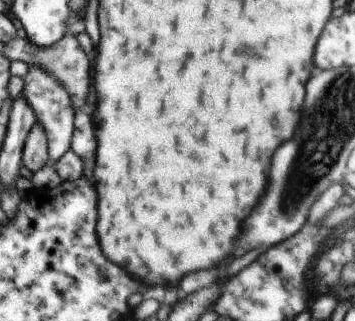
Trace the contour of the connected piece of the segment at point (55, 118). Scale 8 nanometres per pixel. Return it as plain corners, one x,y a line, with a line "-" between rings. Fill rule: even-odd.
33,66
32,71
25,77
25,82
24,97
35,109
38,123
45,129
49,137
52,163
58,163
69,154
69,151
73,150
78,113
74,106
74,97
63,80
50,74
42,66

